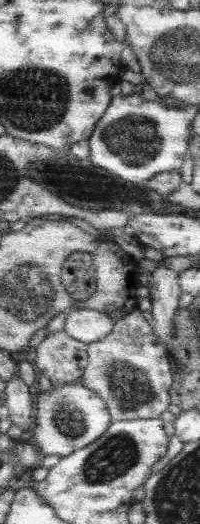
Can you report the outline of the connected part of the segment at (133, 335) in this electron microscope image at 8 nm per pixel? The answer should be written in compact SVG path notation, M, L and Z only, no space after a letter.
M133 310L125 318L115 320L111 332L103 340L87 346L87 366L83 368L81 384L105 402L111 422L159 418L171 406L171 362L165 346L153 338L151 320L145 320L143 312Z

